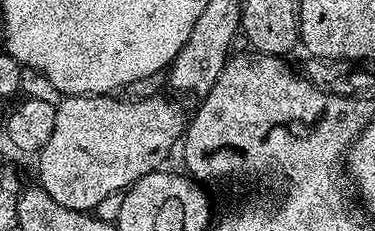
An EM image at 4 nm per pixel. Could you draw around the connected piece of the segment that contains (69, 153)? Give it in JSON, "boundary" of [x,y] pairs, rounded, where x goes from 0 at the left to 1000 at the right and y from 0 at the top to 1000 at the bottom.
{"boundary":[[[309,407],[283,416],[171,416],[157,446],[149,450],[149,489],[144,494],[144,567],[133,576],[133,602],[123,610],[123,632],[101,662],[107,693],[107,779],[104,810],[123,823],[123,840],[133,840],[133,857],[144,857],[144,874],[155,874],[165,892],[176,892],[200,918],[245,918],[272,857],[291,853],[307,831],[331,831],[352,810],[357,788],[368,788],[368,771],[379,771],[389,753],[413,745],[440,723],[437,688],[448,675],[448,654],[459,636],[483,619],[491,558],[496,550],[496,485],[477,468],[459,433],[445,433],[437,407],[424,407],[411,420],[389,424],[387,437],[347,442],[333,424],[323,424]]]}

